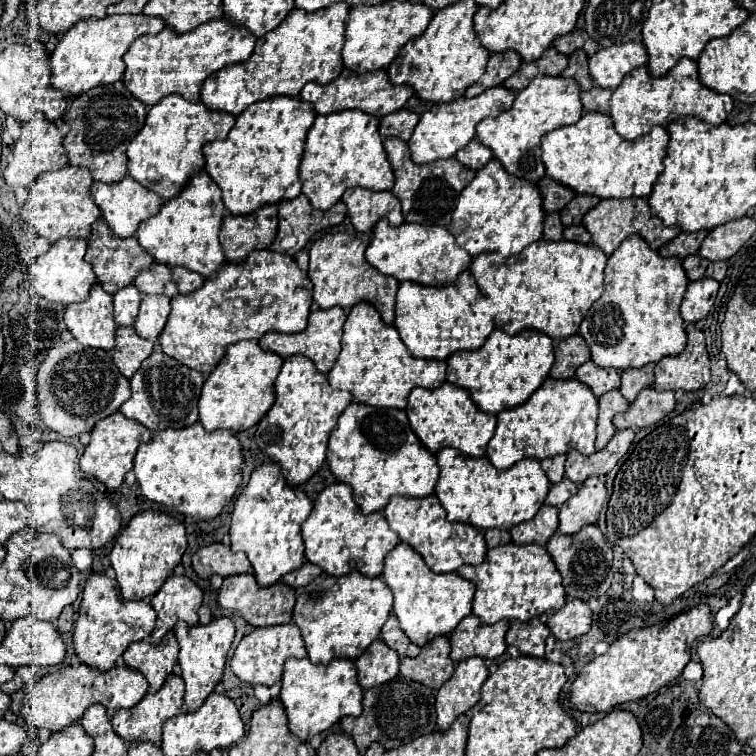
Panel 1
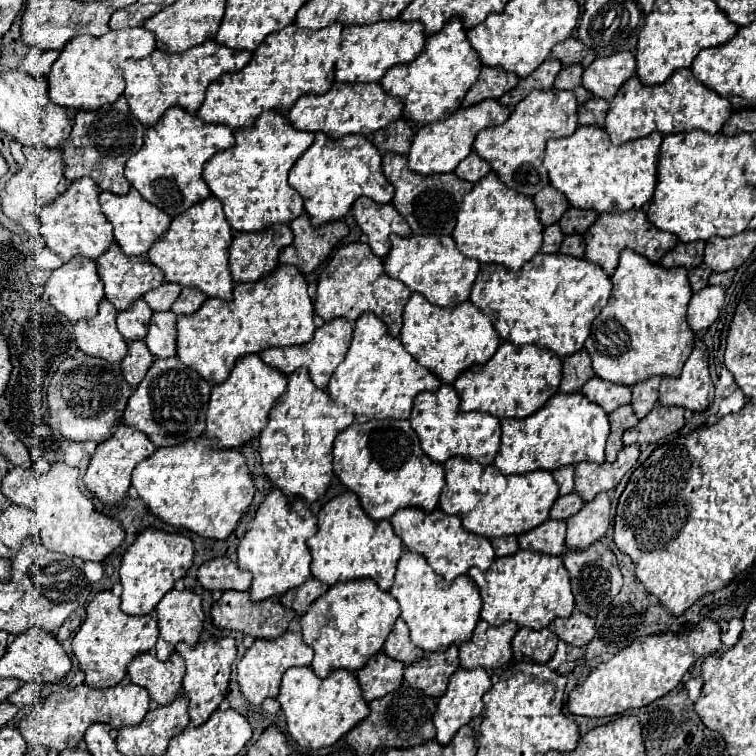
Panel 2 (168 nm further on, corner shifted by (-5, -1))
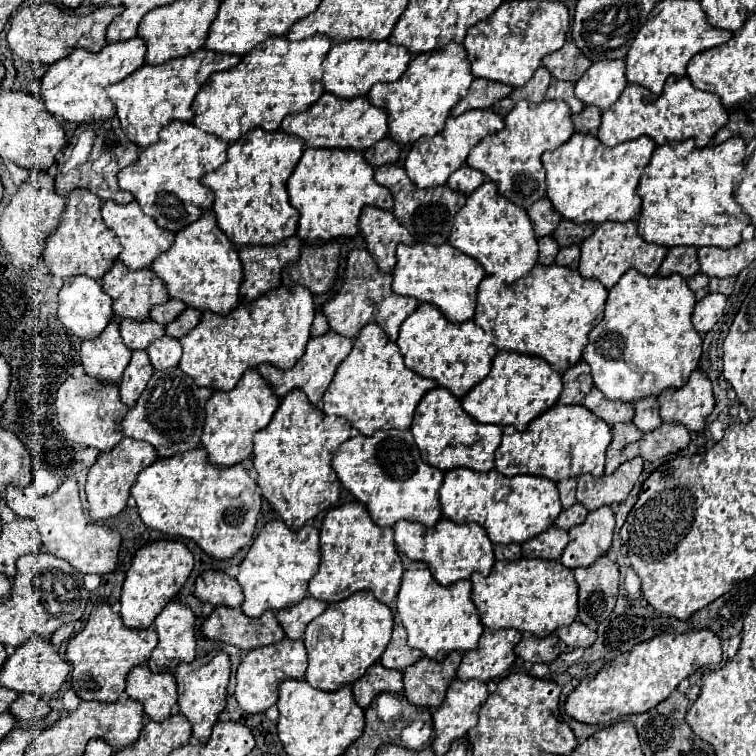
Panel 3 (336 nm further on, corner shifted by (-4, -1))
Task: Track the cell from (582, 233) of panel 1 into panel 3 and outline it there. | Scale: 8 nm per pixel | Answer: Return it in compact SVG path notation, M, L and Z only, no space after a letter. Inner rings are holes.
M578 246L560 248L560 252L558 252L558 256L556 256L556 262L558 262L560 266L572 268L572 270L578 268L578 260L580 260L580 248L578 248Z

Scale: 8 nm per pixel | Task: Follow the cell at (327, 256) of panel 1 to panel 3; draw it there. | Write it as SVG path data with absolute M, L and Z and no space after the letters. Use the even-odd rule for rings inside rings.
M356 248L348 254L348 262L346 262L346 278L344 284L340 284L340 290L336 292L336 296L324 304L324 316L328 318L328 324L334 332L346 336L346 338L356 338L360 334L360 330L374 322L378 326L382 326L382 330L386 332L386 336L396 342L398 338L398 328L400 324L420 306L418 300L408 298L408 296L400 296L392 290L392 276L382 272L376 264L376 260L372 258L372 254L364 248Z

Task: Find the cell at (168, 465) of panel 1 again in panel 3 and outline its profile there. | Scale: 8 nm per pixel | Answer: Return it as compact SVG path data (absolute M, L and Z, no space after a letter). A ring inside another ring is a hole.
M194 448L182 454L176 454L172 458L158 458L154 464L144 468L136 484L132 486L132 496L136 498L136 508L140 514L140 520L162 534L176 536L176 538L186 538L196 542L204 554L216 560L228 560L236 556L244 546L250 544L254 536L254 528L258 522L260 506L262 506L262 496L258 490L256 480L244 470L242 464L236 466L212 466L206 460L206 450L204 448Z

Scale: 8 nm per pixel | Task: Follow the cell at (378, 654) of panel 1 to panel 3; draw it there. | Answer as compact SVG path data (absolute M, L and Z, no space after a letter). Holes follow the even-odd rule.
M372 664L366 674L356 680L356 684L352 684L352 692L354 692L354 700L356 704L366 710L372 700L382 694L382 692L390 692L390 694L400 694L404 690L402 684L402 672L398 670L388 670L382 664Z

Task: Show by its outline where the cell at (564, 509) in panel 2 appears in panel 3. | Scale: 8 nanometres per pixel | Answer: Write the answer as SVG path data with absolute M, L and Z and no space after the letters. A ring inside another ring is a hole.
M574 504L572 508L562 510L562 514L556 518L556 526L562 530L568 530L572 526L582 524L586 520L586 516L588 516L588 510L582 504Z

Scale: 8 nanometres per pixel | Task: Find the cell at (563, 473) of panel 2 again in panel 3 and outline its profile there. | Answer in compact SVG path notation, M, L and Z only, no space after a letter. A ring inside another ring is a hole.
M576 478L560 480L560 482L558 482L558 492L560 492L562 506L564 506L564 508L570 508L570 504L576 502Z

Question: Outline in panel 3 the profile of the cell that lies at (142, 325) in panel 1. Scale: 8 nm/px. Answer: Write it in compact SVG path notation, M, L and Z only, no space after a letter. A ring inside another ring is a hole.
M164 336L158 342L154 342L146 352L150 356L154 370L166 370L166 368L178 366L180 356L182 356L182 346L178 340Z

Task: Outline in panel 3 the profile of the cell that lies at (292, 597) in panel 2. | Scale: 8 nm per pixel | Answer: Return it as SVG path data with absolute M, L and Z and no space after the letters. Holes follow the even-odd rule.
M306 596L302 602L298 602L296 606L290 606L290 608L284 608L276 614L280 626L284 628L286 632L286 638L290 640L300 640L304 636L304 630L306 626L316 618L320 616L324 610L326 610L326 602L322 600L316 600L312 596Z

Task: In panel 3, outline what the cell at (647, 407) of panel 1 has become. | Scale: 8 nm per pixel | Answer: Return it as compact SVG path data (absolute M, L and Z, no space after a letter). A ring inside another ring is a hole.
M662 424L662 428L644 434L642 440L624 448L626 460L642 456L648 462L656 462L668 454L680 452L688 446L690 434L682 424Z

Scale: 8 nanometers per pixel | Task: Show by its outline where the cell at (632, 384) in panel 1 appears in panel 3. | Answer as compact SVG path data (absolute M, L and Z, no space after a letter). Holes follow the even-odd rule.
M644 398L638 400L636 404L636 416L634 416L634 424L642 430L642 432L652 432L654 428L658 428L662 424L660 414L658 414L658 400L656 398Z

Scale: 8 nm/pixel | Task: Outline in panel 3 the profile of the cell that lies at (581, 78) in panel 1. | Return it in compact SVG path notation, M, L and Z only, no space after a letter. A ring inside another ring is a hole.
M554 80L552 86L550 86L550 96L552 96L552 98L558 98L558 100L564 100L564 102L570 106L572 114L582 112L582 108L584 108L584 104L574 96L574 86L568 84L568 82Z

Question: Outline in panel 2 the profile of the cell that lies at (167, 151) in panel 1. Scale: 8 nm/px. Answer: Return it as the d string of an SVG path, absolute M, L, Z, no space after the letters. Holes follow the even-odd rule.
M171 106L155 126L147 128L143 146L125 164L125 178L147 202L175 218L189 206L211 196L211 190L207 188L201 174L203 164L217 150L231 148L233 144L233 130L225 124L203 124L199 116L187 112L185 108Z

